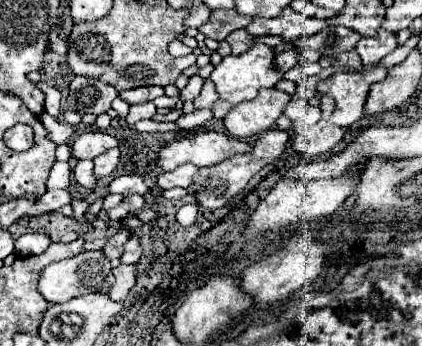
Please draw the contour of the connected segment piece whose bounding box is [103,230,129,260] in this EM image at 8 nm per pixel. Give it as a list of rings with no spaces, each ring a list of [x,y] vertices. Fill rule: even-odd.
[[[125,230],[123,232],[117,232],[113,238],[109,238],[107,244],[105,244],[105,248],[103,248],[105,258],[109,258],[109,260],[119,258],[123,254],[123,246],[125,246],[127,240],[129,240],[129,234]]]

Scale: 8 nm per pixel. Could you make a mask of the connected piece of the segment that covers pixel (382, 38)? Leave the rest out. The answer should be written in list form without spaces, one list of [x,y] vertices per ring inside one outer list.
[[[379,28],[377,36],[361,38],[355,48],[357,48],[363,64],[377,64],[383,56],[387,56],[389,52],[393,52],[397,48],[397,36]]]

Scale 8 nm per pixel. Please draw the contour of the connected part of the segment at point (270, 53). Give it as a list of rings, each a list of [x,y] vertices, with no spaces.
[[[261,42],[259,44],[253,44],[241,56],[227,56],[227,58],[223,58],[221,64],[215,66],[215,70],[211,74],[211,82],[215,84],[215,90],[219,94],[217,102],[211,108],[213,116],[219,118],[219,120],[223,120],[223,116],[227,116],[227,112],[235,104],[243,102],[243,100],[255,98],[261,88],[273,88],[283,78],[283,72],[279,68],[275,68],[273,58],[275,58],[275,50],[269,48],[269,46],[265,46],[265,44],[261,44]]]

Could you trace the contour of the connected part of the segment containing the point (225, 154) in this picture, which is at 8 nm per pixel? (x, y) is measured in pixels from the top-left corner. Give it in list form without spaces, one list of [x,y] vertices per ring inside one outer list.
[[[201,130],[197,134],[165,142],[157,154],[157,166],[161,170],[171,170],[185,162],[195,166],[211,166],[249,150],[251,146],[239,138],[213,130]]]

